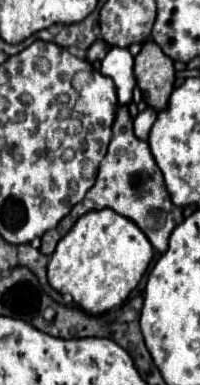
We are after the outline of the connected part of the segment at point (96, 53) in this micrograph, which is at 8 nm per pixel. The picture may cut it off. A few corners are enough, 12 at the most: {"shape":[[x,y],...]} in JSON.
{"shape":[[98,39],[86,53],[88,61],[102,61],[110,51],[102,39]]}

